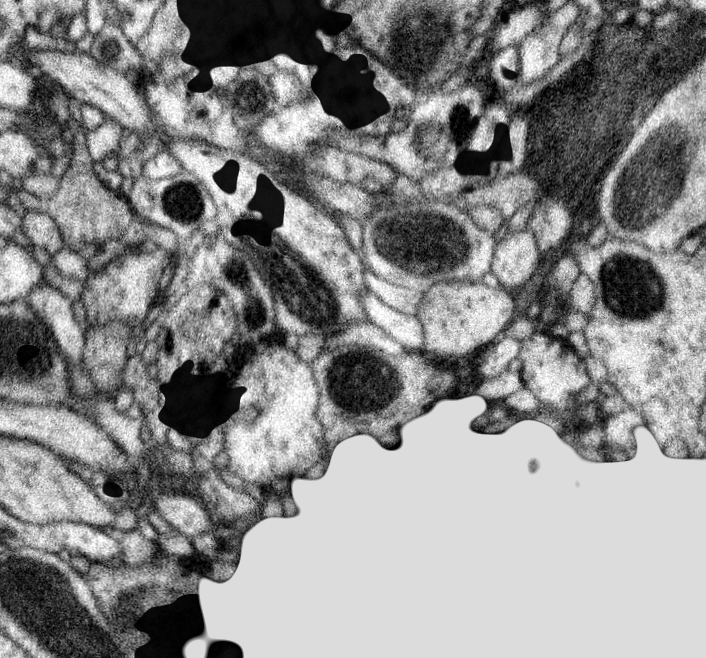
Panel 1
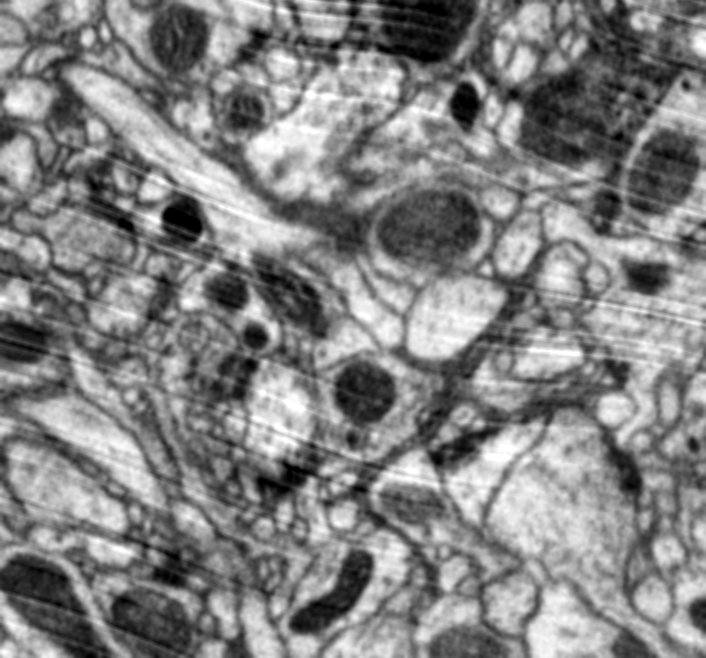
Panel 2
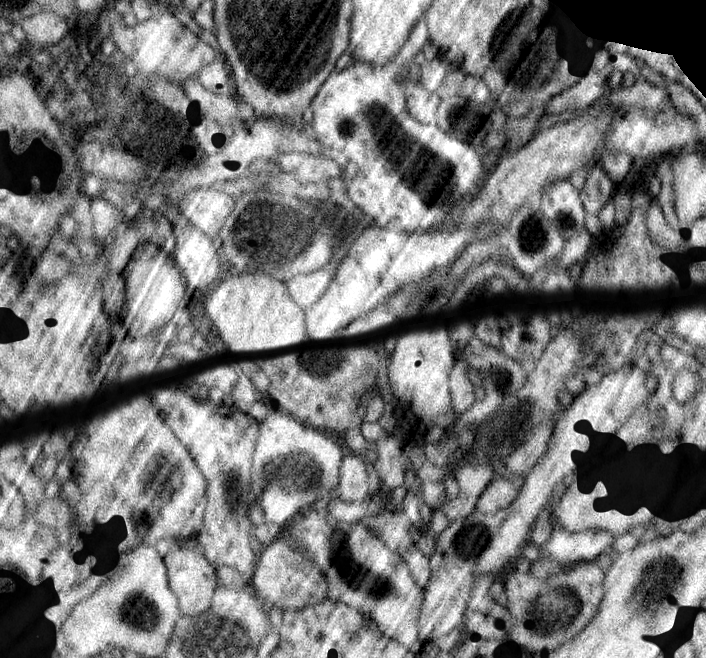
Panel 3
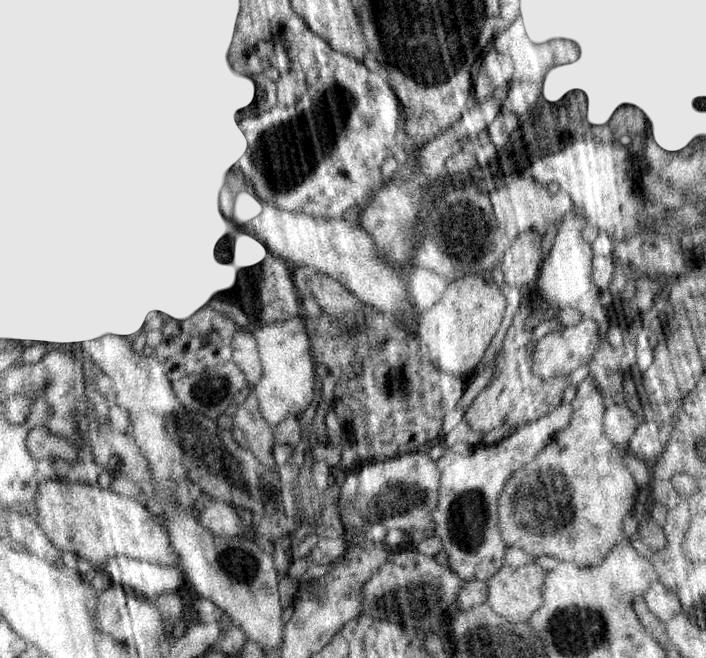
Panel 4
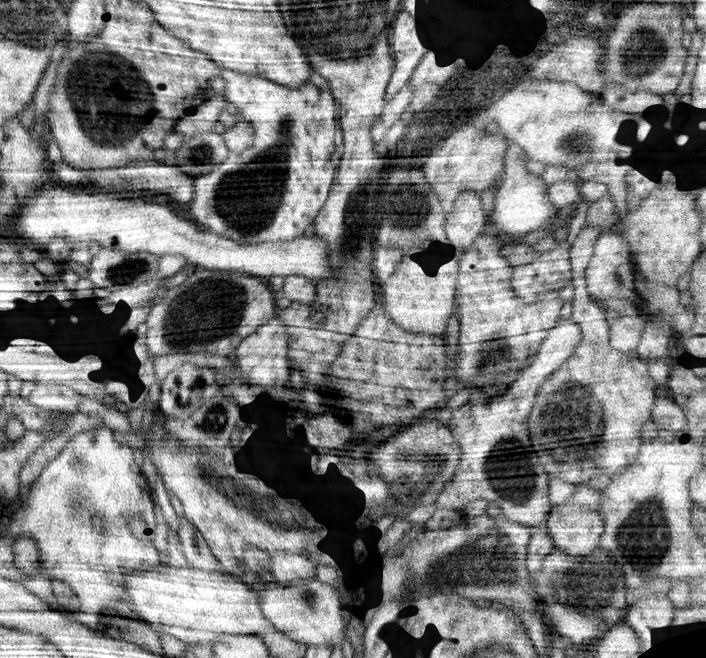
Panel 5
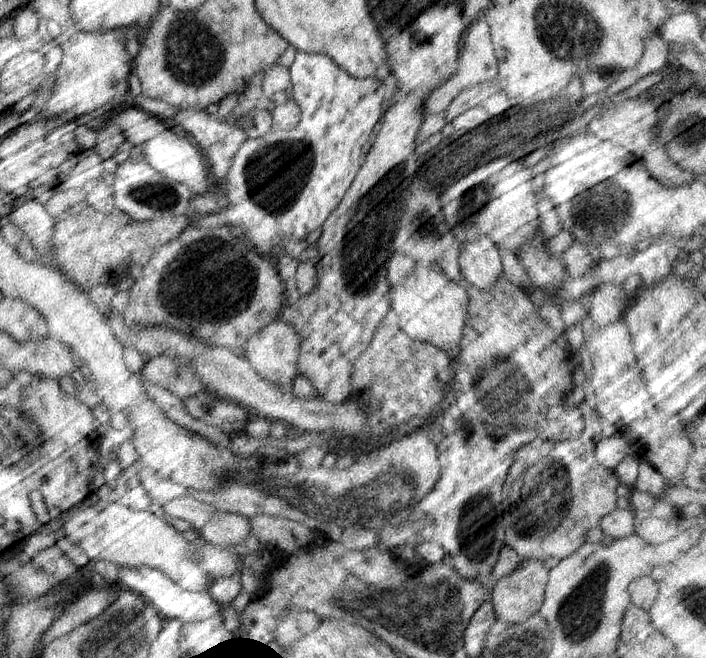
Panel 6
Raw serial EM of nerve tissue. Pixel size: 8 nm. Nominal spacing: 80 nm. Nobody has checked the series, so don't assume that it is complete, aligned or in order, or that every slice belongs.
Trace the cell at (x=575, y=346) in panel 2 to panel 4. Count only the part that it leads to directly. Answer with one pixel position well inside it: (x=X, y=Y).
(x=560, y=352)

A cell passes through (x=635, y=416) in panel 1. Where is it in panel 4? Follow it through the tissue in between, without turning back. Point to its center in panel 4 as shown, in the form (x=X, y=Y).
(x=620, y=426)

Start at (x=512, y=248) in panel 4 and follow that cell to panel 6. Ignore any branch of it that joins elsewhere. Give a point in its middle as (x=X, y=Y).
(x=479, y=262)

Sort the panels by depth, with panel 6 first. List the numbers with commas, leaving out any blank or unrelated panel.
6, 5, 4, 3, 2, 1

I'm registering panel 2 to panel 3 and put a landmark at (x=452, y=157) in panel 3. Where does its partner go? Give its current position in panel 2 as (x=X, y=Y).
(x=257, y=151)

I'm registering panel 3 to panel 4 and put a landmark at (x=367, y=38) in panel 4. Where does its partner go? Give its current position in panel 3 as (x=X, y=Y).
(x=341, y=46)

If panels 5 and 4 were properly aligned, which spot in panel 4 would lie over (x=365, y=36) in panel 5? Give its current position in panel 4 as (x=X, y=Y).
(x=445, y=59)

